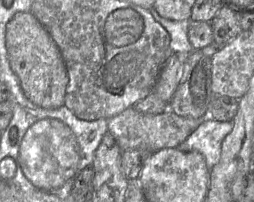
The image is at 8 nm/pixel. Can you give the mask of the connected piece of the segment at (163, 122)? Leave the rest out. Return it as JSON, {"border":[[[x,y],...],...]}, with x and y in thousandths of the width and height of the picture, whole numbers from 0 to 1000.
{"border":[[[508,530],[433,589],[421,589],[425,658],[433,658],[472,738],[472,827],[504,901],[543,901],[543,881],[587,772],[646,733],[701,733],[815,584],[811,569],[787,584],[728,584],[654,545],[622,569],[567,564]]]}

